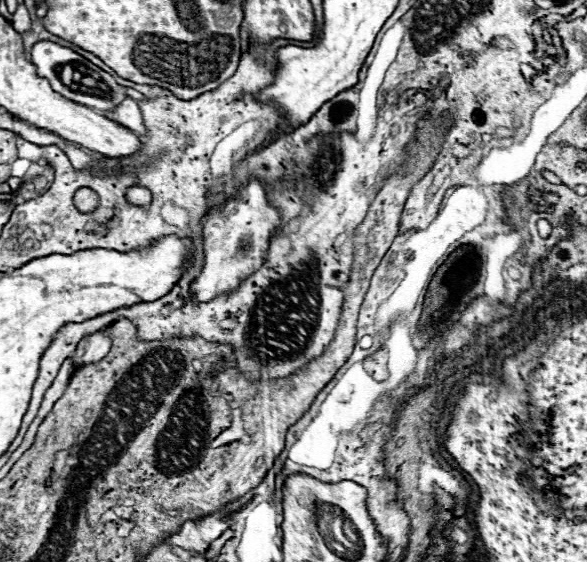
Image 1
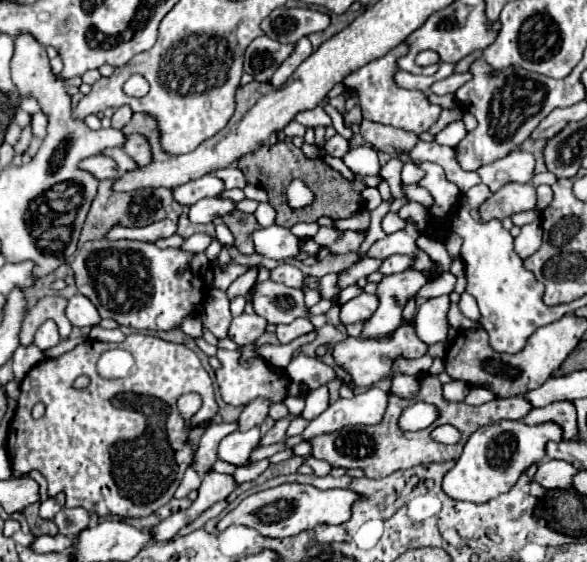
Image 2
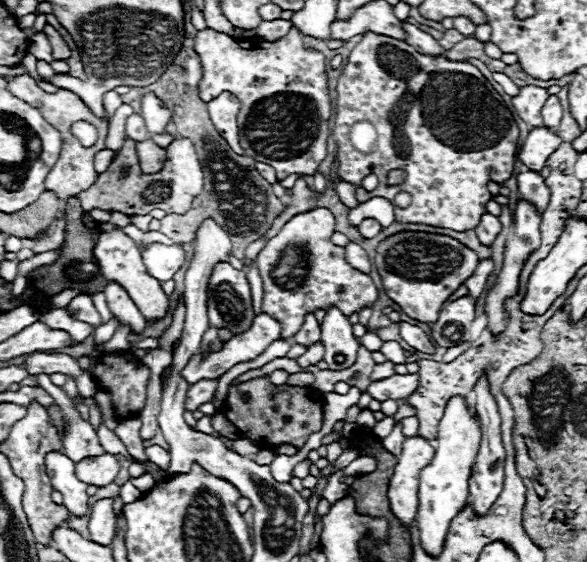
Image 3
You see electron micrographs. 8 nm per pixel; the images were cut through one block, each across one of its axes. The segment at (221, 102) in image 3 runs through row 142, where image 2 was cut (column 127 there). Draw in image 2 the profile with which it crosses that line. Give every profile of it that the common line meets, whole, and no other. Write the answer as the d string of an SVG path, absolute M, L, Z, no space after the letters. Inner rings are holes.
M160 220L154 222L150 226L144 228L122 228L122 226L114 226L108 232L110 240L138 240L138 242L156 242L160 238L168 238L172 234L176 234L178 224L172 220Z

